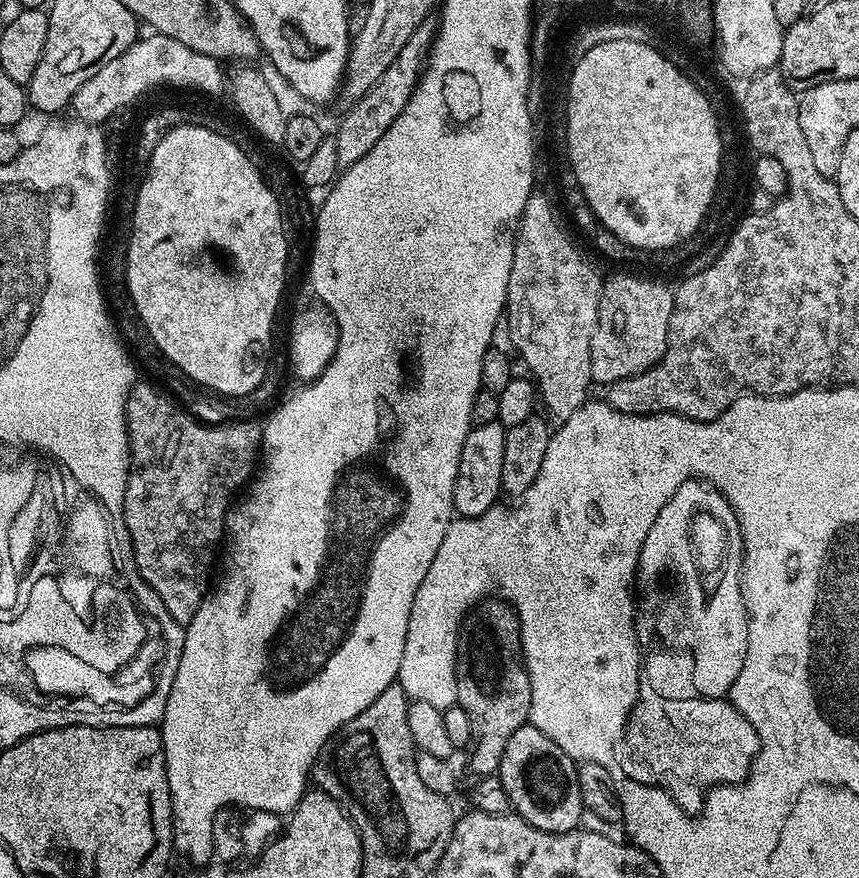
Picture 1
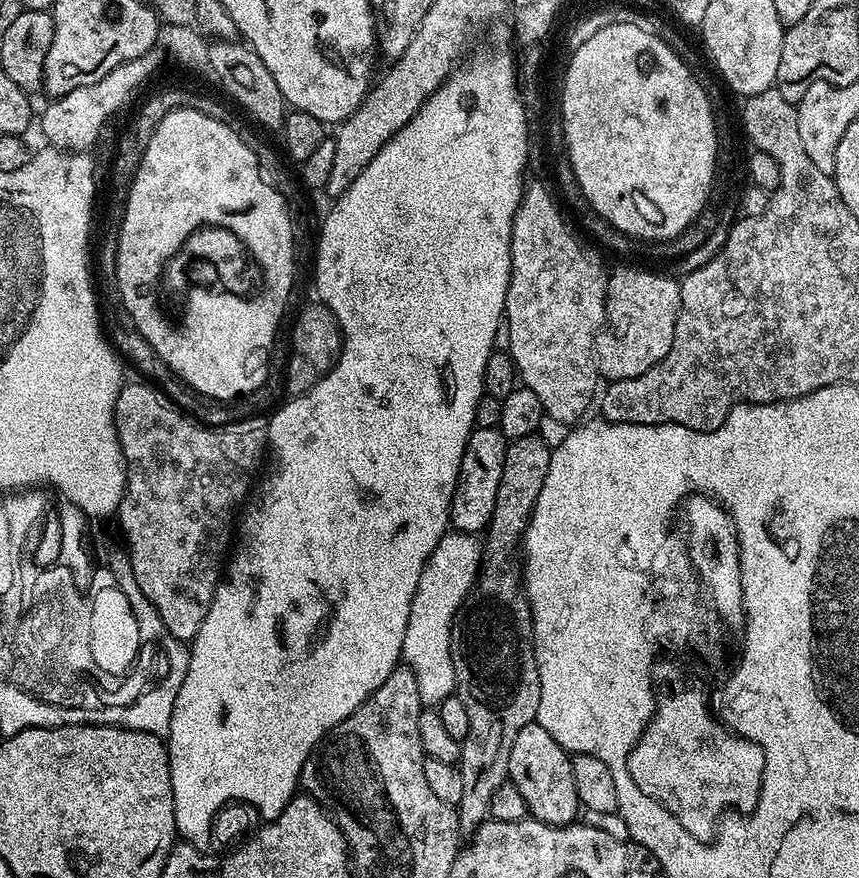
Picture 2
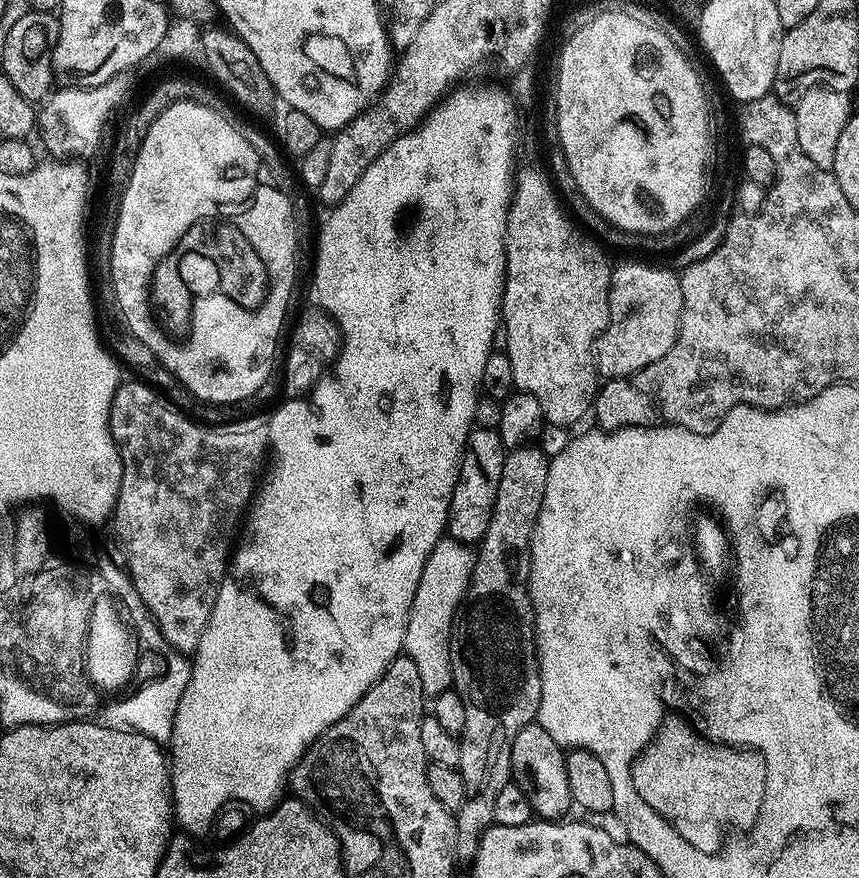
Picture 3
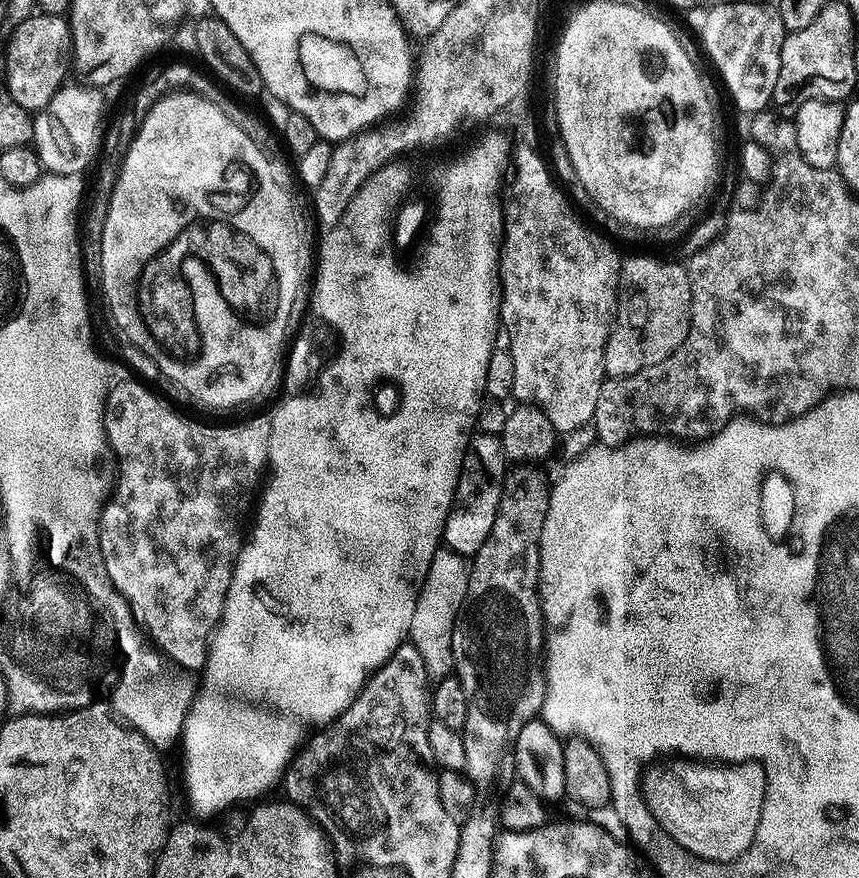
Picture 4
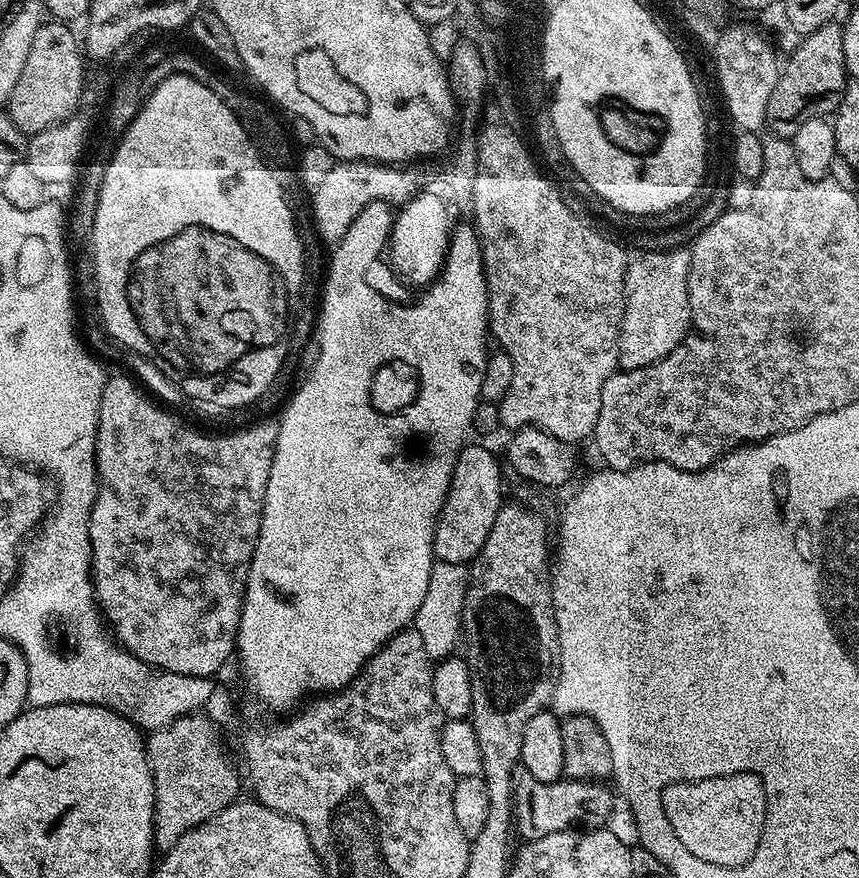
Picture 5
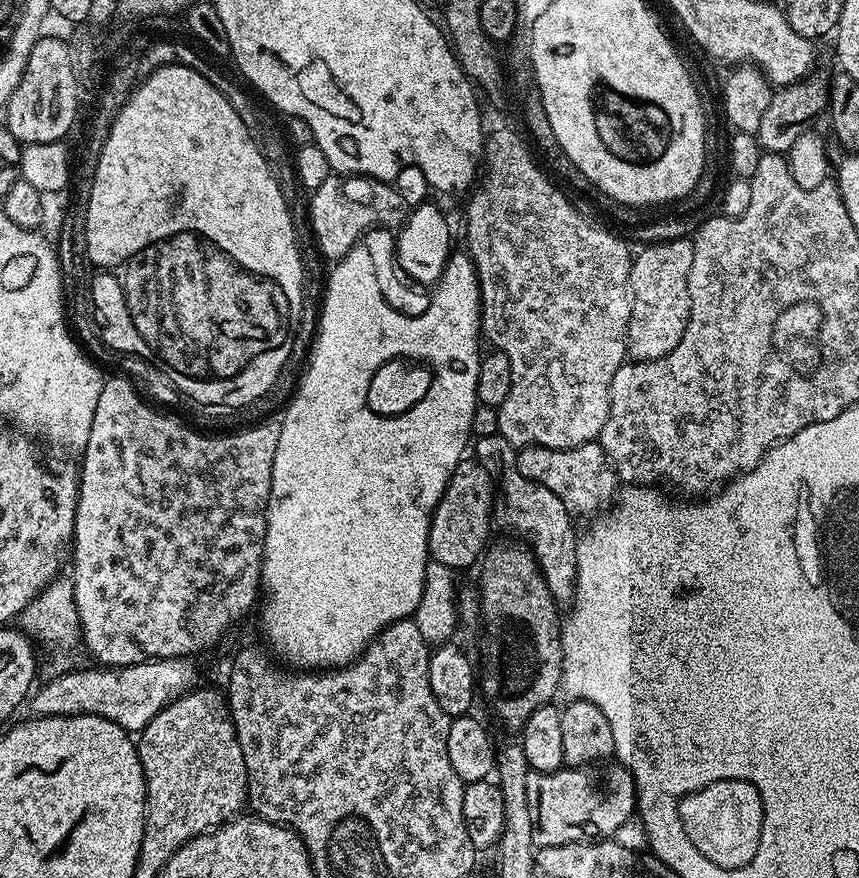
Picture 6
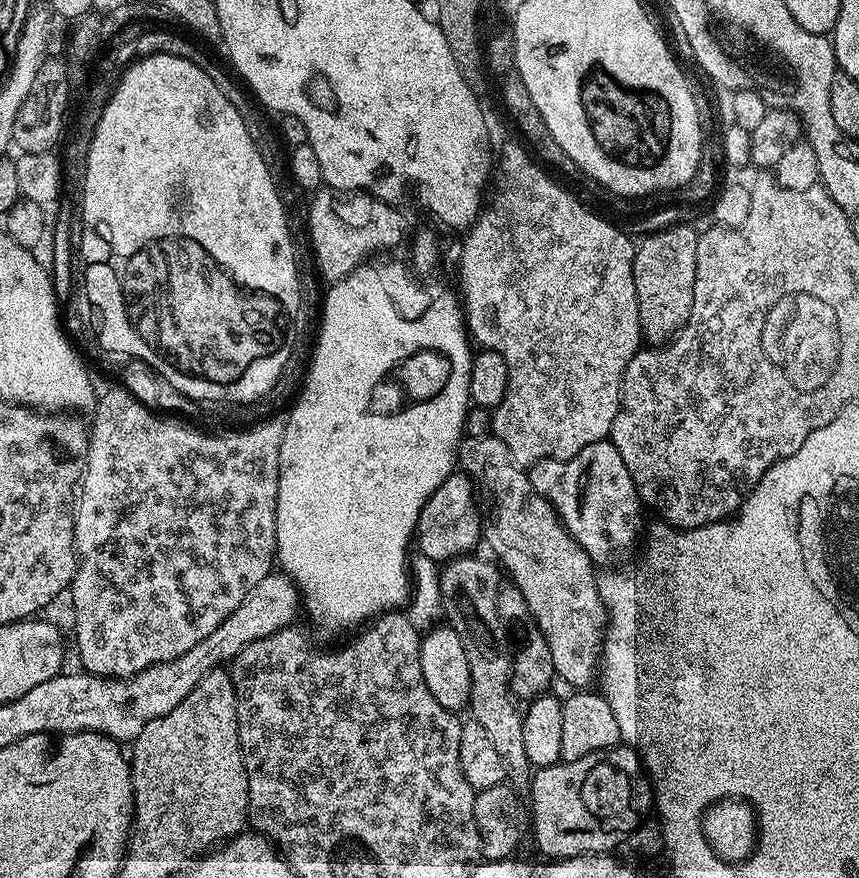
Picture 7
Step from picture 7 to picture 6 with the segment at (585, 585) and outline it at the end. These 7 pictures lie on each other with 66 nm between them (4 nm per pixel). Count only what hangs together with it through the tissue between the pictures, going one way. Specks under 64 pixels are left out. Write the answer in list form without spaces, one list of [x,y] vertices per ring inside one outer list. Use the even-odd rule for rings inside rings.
[[[499,434],[494,436],[482,436],[475,441],[476,452],[475,459],[479,460],[482,467],[488,469],[489,472],[499,473],[499,468],[504,468],[504,473],[498,476],[498,492],[504,495],[504,513],[499,513],[498,520],[501,520],[506,527],[512,532],[517,532],[530,545],[532,555],[536,557],[536,566],[544,575],[546,586],[550,590],[552,599],[557,602],[571,601],[576,590],[576,542],[578,539],[578,531],[572,523],[574,517],[571,512],[566,510],[566,506],[562,502],[562,498],[558,498],[558,494],[554,494],[554,490],[546,490],[546,486],[534,483],[530,478],[526,478],[516,468],[517,449],[506,442],[506,438]]]

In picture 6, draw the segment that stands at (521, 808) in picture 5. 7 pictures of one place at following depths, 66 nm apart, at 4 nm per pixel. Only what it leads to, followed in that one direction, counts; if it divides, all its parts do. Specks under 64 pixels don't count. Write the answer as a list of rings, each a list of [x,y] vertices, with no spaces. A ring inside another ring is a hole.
[[[601,762],[587,768],[559,768],[557,772],[529,771],[526,778],[526,802],[530,806],[532,841],[537,849],[595,842],[615,837],[616,831],[637,811],[634,778],[619,762]]]

